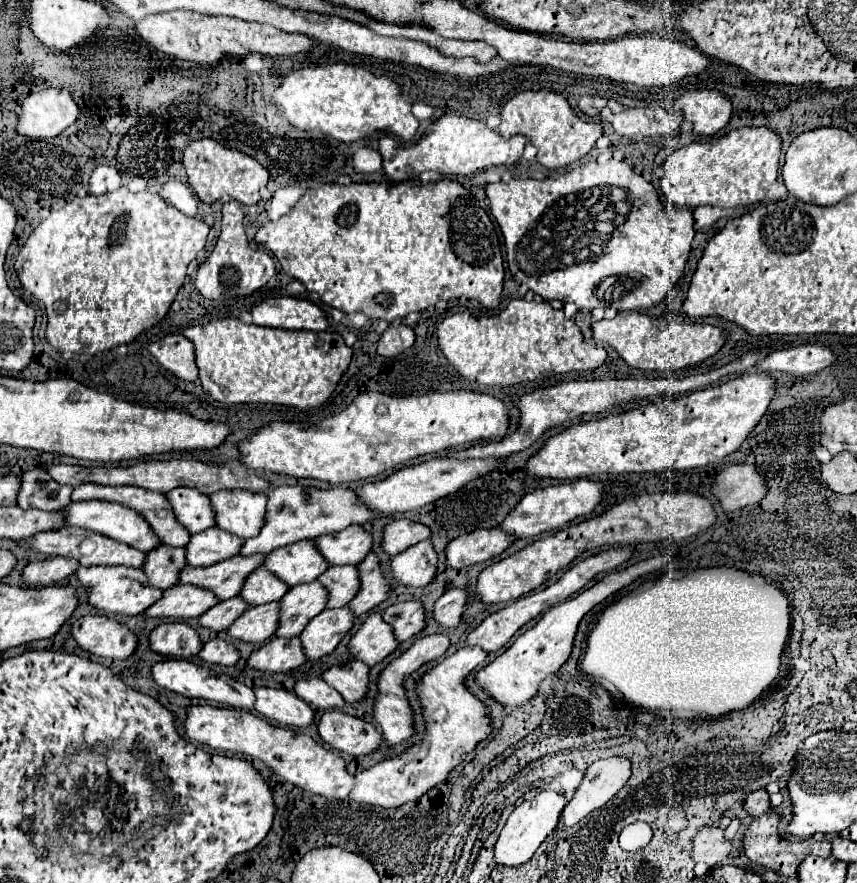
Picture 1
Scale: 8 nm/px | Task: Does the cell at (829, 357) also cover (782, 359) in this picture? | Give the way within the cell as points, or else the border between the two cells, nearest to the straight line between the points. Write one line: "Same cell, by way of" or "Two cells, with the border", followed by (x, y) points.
Same cell, by way of (783, 363)

